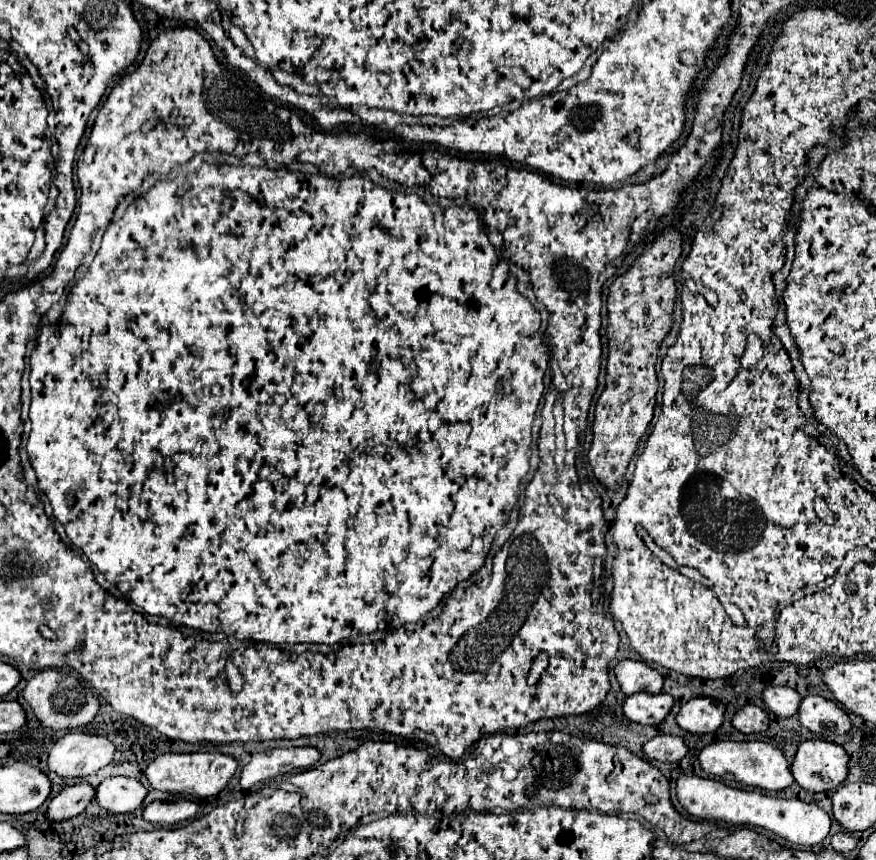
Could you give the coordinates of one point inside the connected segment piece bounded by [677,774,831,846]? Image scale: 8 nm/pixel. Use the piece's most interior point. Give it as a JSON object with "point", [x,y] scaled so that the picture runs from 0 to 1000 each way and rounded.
{"point":[919,958]}

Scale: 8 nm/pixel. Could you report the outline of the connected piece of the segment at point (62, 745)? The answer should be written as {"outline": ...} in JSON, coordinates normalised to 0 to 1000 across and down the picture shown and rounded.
{"outline":[[[76,851],[70,856],[58,874],[54,891],[72,905],[97,905],[129,884],[131,867],[124,858],[97,851]]]}

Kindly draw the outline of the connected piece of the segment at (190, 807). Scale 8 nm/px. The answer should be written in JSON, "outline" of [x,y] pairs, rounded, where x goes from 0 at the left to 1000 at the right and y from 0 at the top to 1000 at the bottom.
{"outline":[[[211,928],[209,930],[177,930],[166,940],[163,951],[168,956],[197,960],[202,956],[220,951],[225,942],[227,942],[227,933],[211,930]]]}

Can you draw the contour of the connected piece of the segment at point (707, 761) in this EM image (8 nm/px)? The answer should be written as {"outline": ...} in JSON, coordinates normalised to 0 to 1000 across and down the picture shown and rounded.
{"outline":[[[857,860],[857,863],[814,863],[798,877],[800,893],[807,900],[821,902],[821,905],[837,905],[850,914],[864,914],[871,919],[889,921],[905,912],[905,902],[901,898],[901,886],[896,877],[871,860]]]}

